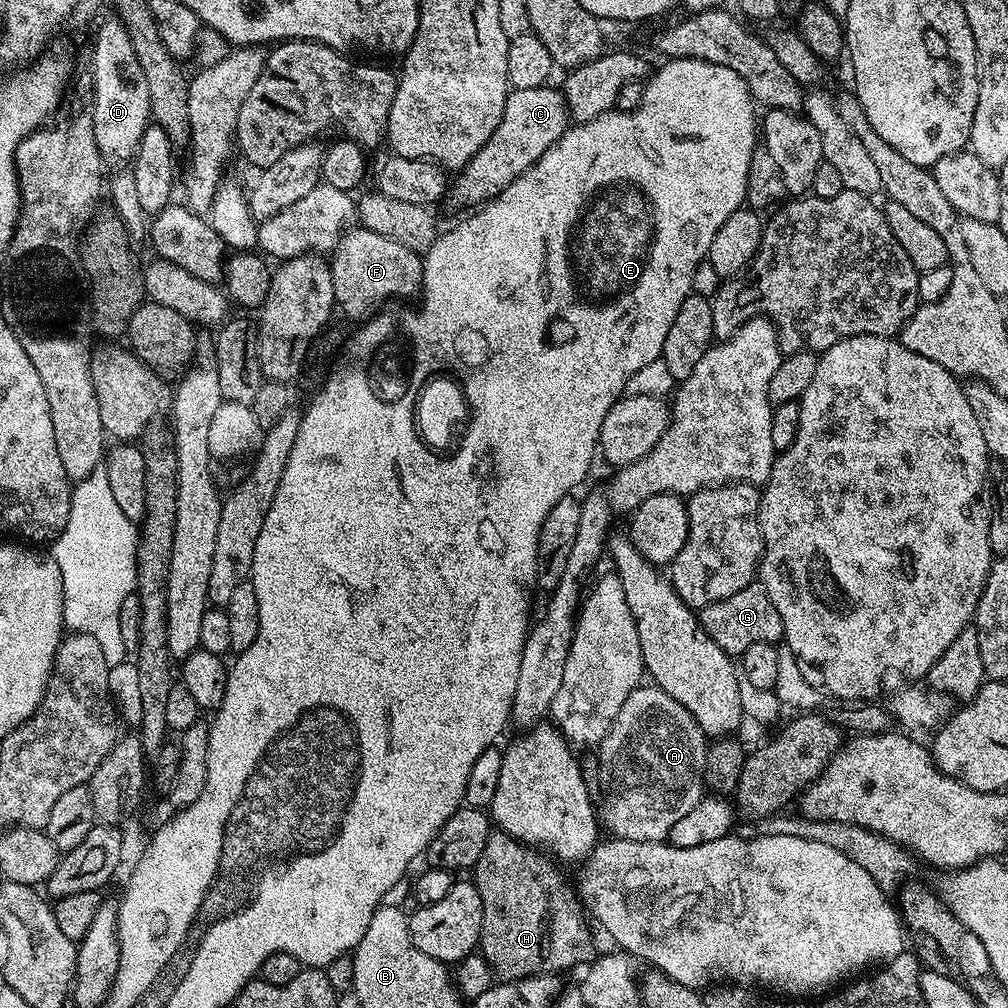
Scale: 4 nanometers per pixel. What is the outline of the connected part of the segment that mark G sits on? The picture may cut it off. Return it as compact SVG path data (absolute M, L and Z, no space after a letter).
M756 582L738 590L738 594L730 594L730 598L722 598L722 602L699 609L698 619L705 634L714 642L718 642L723 652L733 658L743 656L746 650L750 650L750 646L758 642L779 645L784 639L782 618L778 618L774 602L770 602L770 598Z

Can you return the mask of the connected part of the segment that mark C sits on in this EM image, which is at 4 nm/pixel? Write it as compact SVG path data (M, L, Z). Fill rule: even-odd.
M545 86L530 90L512 88L509 91L506 106L502 110L502 120L498 122L498 126L492 137L486 142L486 146L482 146L482 150L478 150L478 154L474 154L474 158L470 158L470 162L466 162L466 166L455 173L446 193L447 203L452 203L456 208L468 208L464 210L472 210L477 206L487 204L502 190L506 190L506 186L510 186L510 182L514 182L522 173L530 170L530 166L534 166L534 162L538 162L538 158L542 158L542 154L546 154L546 150L550 150L550 146L554 146L554 142L558 142L558 138L562 138L562 134L570 126L570 117L563 91L559 87L552 87Z

